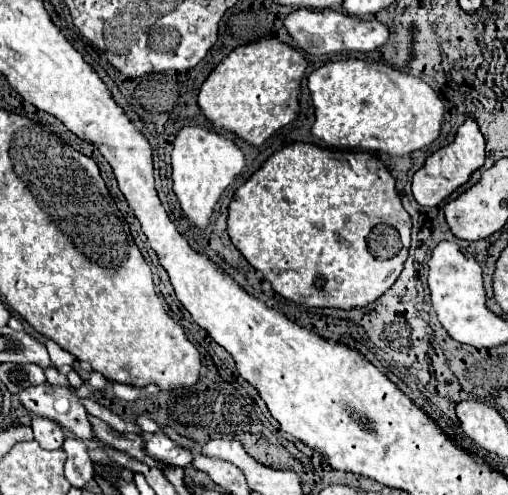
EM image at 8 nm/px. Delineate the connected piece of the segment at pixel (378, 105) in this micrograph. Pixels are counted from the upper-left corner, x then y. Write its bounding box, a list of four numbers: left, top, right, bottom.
[307,59,445,155]

